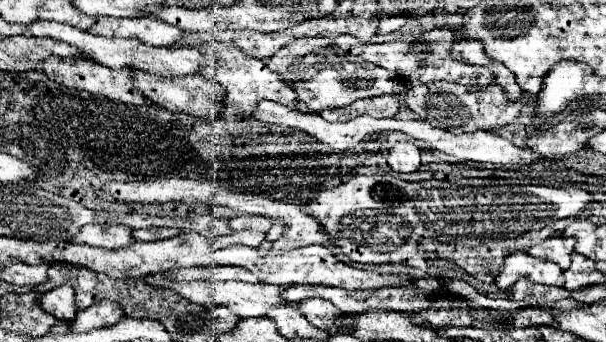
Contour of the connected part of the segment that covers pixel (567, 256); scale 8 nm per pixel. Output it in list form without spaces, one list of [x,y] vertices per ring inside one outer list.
[[[551,237],[541,241],[539,245],[531,247],[527,253],[531,257],[539,257],[539,259],[547,259],[557,263],[563,271],[569,269],[571,265],[571,253],[575,249],[575,239],[567,239],[567,237]]]

